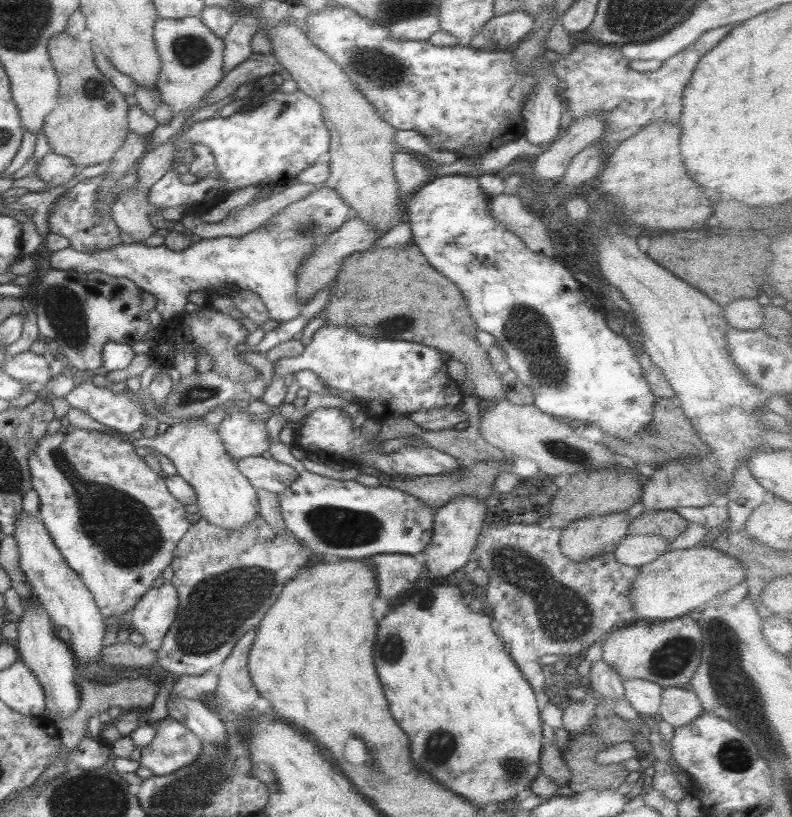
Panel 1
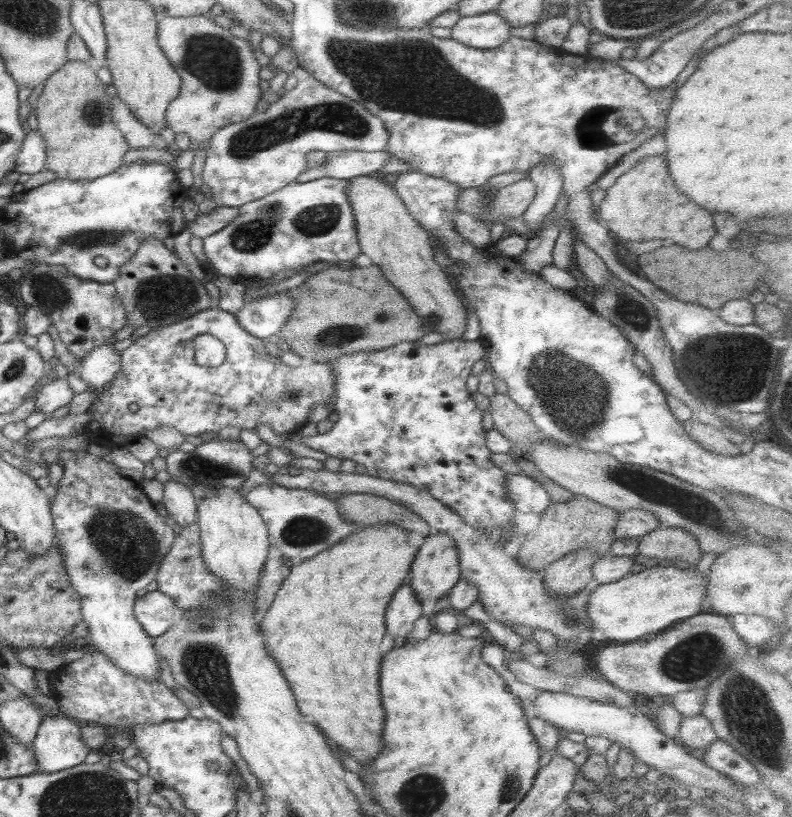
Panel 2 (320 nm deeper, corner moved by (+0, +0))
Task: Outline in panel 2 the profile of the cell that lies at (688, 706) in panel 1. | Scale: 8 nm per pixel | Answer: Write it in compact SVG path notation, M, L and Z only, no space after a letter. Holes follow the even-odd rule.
M701 714L699 716L682 718L677 732L676 736L681 740L679 744L686 748L699 748L699 750L703 750L703 748L707 748L717 739L711 724Z

